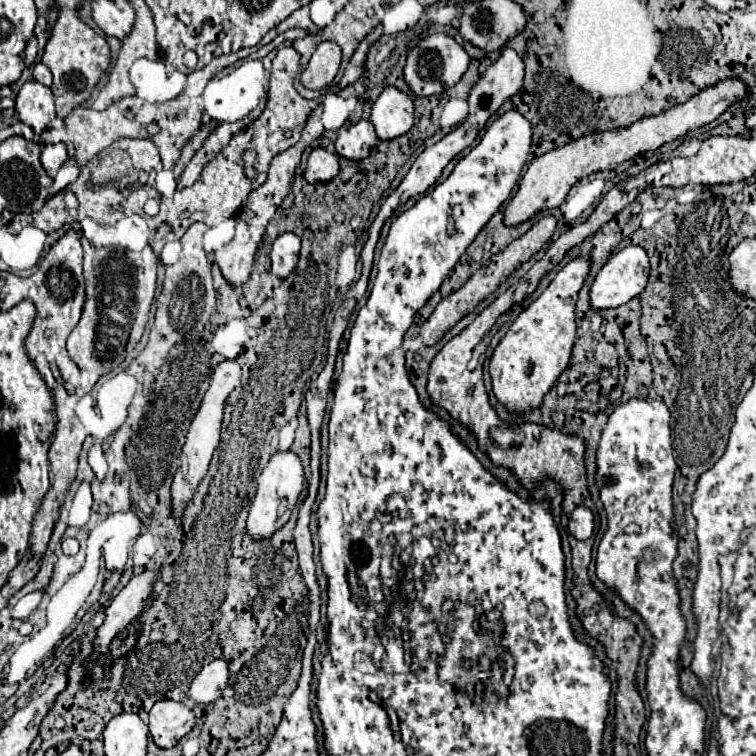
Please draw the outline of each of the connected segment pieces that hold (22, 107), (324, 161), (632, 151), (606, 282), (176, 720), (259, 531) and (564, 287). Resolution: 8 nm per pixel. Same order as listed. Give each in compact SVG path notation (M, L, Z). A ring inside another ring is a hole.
M26 81L18 91L16 111L24 125L32 127L36 133L42 133L56 117L54 95L46 85L38 81Z
M316 147L308 157L304 179L308 183L326 183L338 175L338 169L340 169L338 167L338 155L330 153L322 147Z
M726 79L716 83L716 87L708 87L704 89L700 95L692 97L690 101L670 107L668 111L654 115L654 117L646 117L640 119L636 123L632 123L630 127L624 129L614 129L614 131L604 131L604 133L590 133L586 137L580 137L564 147L558 147L550 153L544 153L542 157L534 159L526 171L526 175L520 181L520 187L516 191L516 195L512 197L510 205L504 211L504 225L514 227L520 225L524 221L528 221L530 217L534 217L538 211L544 209L554 209L558 207L570 187L580 181L582 177L596 173L596 171L608 171L614 169L616 165L624 163L626 159L632 159L638 153L646 153L652 149L662 147L664 143L670 143L678 137L684 137L686 133L712 123L714 119L718 119L732 103L738 103L742 97L746 95L746 87L744 83L740 83L738 79Z
M630 245L622 251L618 251L616 255L612 255L606 265L598 271L592 287L590 287L590 305L596 311L604 311L604 309L612 309L612 307L620 307L624 303L628 303L630 299L634 299L636 295L640 295L648 283L648 253L638 247L638 245Z
M162 699L150 709L150 735L158 747L174 747L194 725L196 715L182 701Z
M278 451L270 457L268 465L264 467L262 475L258 477L258 489L252 499L250 515L248 515L248 533L252 539L264 539L272 537L274 531L278 531L288 519L290 513L302 493L304 487L304 469L302 461L296 453L292 451Z
M584 257L568 261L566 267L556 273L546 291L532 305L528 305L526 311L520 313L520 317L510 325L508 333L494 349L490 359L492 391L510 413L526 413L538 409L544 395L568 367L570 351L576 339L574 307L588 269L590 261Z

